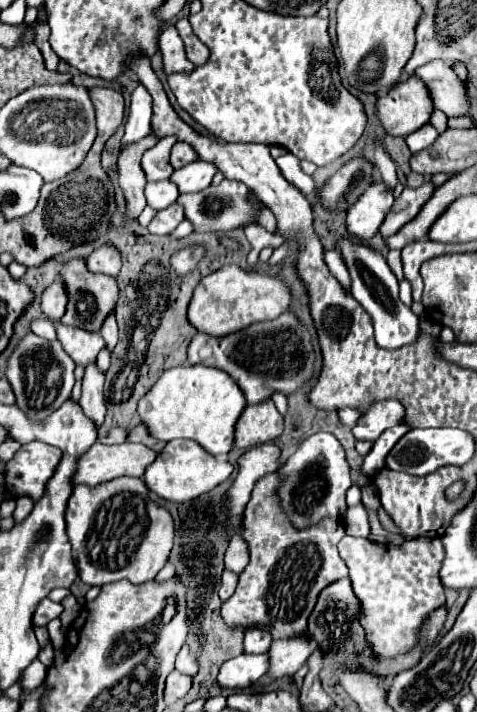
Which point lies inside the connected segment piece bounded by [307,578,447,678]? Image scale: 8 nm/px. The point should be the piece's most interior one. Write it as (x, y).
(335, 624)

